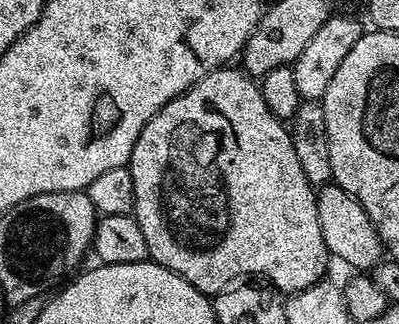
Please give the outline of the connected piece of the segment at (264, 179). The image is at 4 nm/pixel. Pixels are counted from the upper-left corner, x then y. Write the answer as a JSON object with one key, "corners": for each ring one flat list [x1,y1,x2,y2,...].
{"corners":[[237,66,217,67,215,71,192,84,184,93,169,99,156,113,156,117,152,117,148,125,144,125,130,154,128,166,132,173,134,190,132,214,138,220,140,229,144,229,144,241,148,241,150,259,184,277,206,296,217,295,219,291,226,290,228,285,243,277,258,277,254,275,263,275,266,278,263,280,269,286,282,293,303,291,323,282,325,275,322,274,325,273,326,266,332,263,332,256,324,245,324,233,320,233,320,217,316,213,318,197,315,188,308,181,308,177,304,177,304,169,300,169,300,160,296,157,296,149,292,149,292,137,287,124,277,119,268,109,268,105,264,105,261,86]]}

